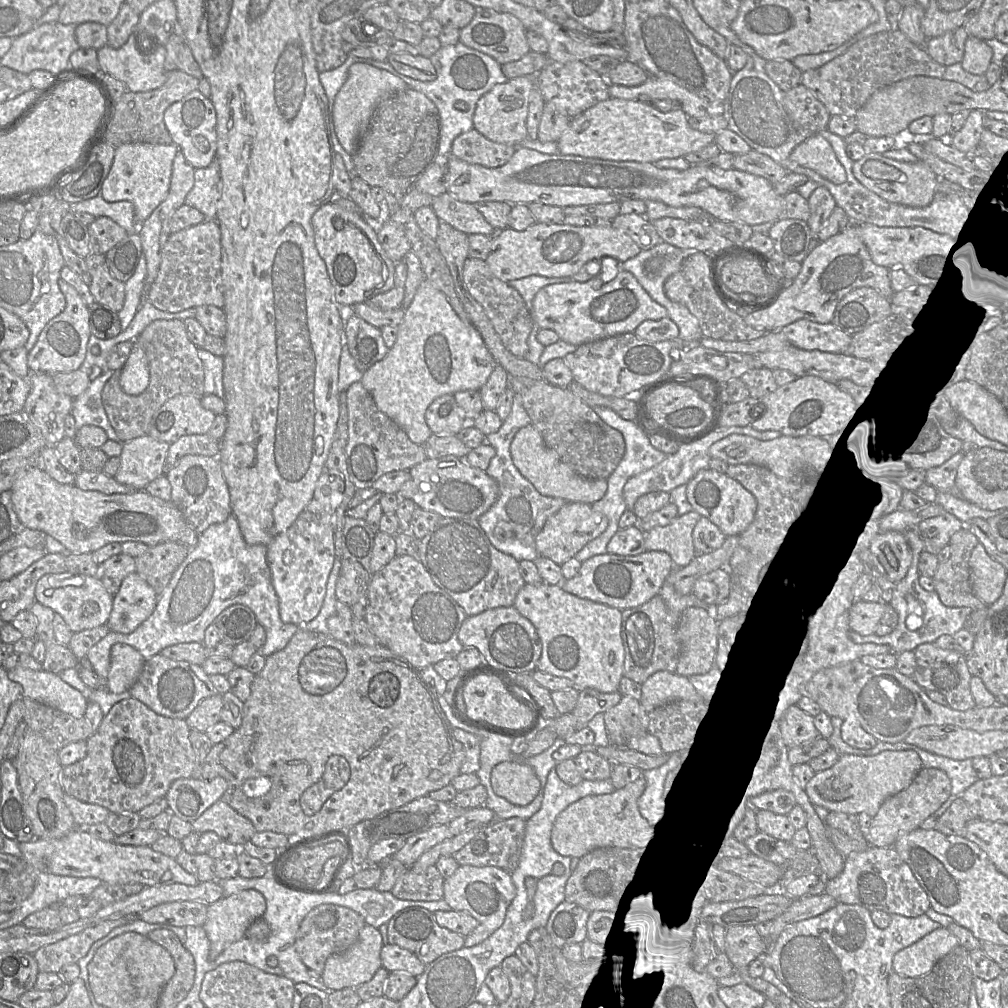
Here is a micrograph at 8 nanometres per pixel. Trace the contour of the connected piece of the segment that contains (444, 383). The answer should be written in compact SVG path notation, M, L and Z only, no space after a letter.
M425 280L405 309L395 344L382 360L363 373L361 382L378 409L393 420L412 442L424 445L432 435L425 420L431 402L445 394L479 391L496 365L472 322L463 321L447 297Z

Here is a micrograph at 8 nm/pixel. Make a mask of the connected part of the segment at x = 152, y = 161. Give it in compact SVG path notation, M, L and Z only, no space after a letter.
M127 143L115 148L114 159L108 176L104 180L100 195L107 202L122 200L130 201L135 208L135 233L140 232L143 222L166 198L171 182L173 160L179 148L171 143L169 145L151 143Z

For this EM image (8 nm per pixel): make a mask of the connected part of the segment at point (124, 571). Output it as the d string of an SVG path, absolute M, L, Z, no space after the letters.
M120 553L99 564L95 577L99 579L105 589L114 596L119 591L124 578L135 572L135 558Z

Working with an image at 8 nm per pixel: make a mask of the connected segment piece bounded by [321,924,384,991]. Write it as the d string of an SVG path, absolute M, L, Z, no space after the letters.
M366 924L348 950L327 959L321 974L327 990L357 988L370 981L382 967L380 953L383 946L379 930Z

